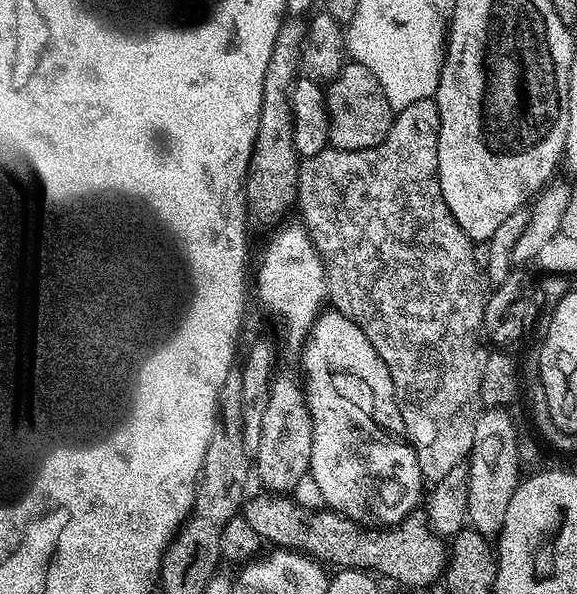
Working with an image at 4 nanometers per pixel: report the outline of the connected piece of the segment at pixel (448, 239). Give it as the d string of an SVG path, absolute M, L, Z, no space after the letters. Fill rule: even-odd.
M429 97L429 98L428 98L428 99L420 99L420 100L419 100L419 101L417 101L417 102L416 102L416 103L412 103L412 104L411 104L411 105L410 105L410 106L408 106L408 107L404 107L404 108L403 108L403 109L399 109L399 110L397 110L397 113L396 113L396 116L395 116L395 118L394 118L394 122L393 122L393 123L392 123L392 127L391 127L391 128L390 128L390 130L389 130L389 131L388 131L388 135L387 135L387 136L386 136L386 138L384 138L384 140L382 140L382 142L381 142L381 143L380 143L380 144L379 144L379 145L377 145L377 147L368 147L368 148L367 148L367 149L357 149L357 150L356 150L356 151L348 151L348 150L347 150L347 149L336 149L336 148L333 148L333 147L327 147L327 148L326 148L326 149L325 149L325 150L324 150L324 151L320 151L320 152L319 152L319 153L317 153L317 154L316 154L316 155L312 155L312 156L311 156L311 157L303 157L303 158L301 158L301 161L300 161L300 164L299 164L299 167L298 167L298 200L297 200L297 202L296 202L296 213L299 213L299 215L300 215L300 216L302 216L302 217L299 217L299 218L300 218L300 223L301 223L301 224L302 224L302 225L303 225L303 226L305 226L305 228L306 228L306 230L307 230L307 231L308 231L308 235L309 235L309 236L310 236L310 238L311 238L311 239L312 239L312 243L313 243L313 244L314 244L314 246L315 246L315 247L316 247L316 251L317 251L317 252L318 252L318 254L319 254L319 255L320 255L320 259L321 259L321 260L322 260L322 266L323 266L323 267L324 267L324 271L325 271L325 272L326 272L326 291L327 291L327 294L328 294L328 301L329 301L329 304L330 304L330 305L331 305L331 306L333 306L333 308L335 308L335 309L337 309L337 310L338 310L338 312L339 312L339 313L343 313L343 315L344 315L344 316L346 316L346 317L347 317L347 318L348 318L348 319L352 319L352 323L356 323L356 327L360 327L360 331L364 331L364 335L368 335L368 343L372 343L372 347L376 347L376 355L380 355L380 359L384 359L384 367L388 367L388 375L392 375L392 387L393 387L393 388L394 388L394 398L396 398L396 399L397 399L397 400L398 400L398 406L399 406L399 407L400 407L400 419L404 419L404 427L405 427L405 428L406 428L406 435L405 435L405 440L407 440L407 441L409 441L409 443L410 443L410 446L411 446L411 447L412 447L412 448L413 448L413 449L414 449L414 450L415 450L415 451L416 451L416 459L417 459L417 460L418 460L418 462L419 462L419 463L420 463L420 471L421 471L421 472L422 472L422 476L423 476L423 478L425 478L425 480L426 480L426 481L427 481L427 482L430 482L430 483L433 483L433 482L435 482L435 481L439 481L439 480L440 480L440 479L444 479L444 475L448 475L448 471L452 471L452 467L456 467L456 466L457 466L457 465L461 465L461 464L463 464L463 462L465 462L465 461L466 461L466 460L467 460L467 458L468 458L468 457L469 457L469 455L470 455L470 449L471 449L471 448L472 448L472 447L473 447L473 435L474 435L474 434L475 434L475 432L476 432L476 421L477 421L477 417L478 417L478 415L479 415L479 413L481 413L481 411L483 411L483 409L484 409L484 406L483 406L483 403L482 403L482 396L481 396L481 395L480 395L480 379L481 379L481 378L482 378L482 362L483 362L483 360L484 360L484 357L483 357L483 354L481 354L481 355L480 355L480 354L478 354L478 337L479 337L479 341L480 341L480 334L481 334L481 333L482 333L482 332L483 332L483 328L482 328L482 320L483 320L483 319L484 319L484 311L485 311L485 310L486 310L486 298L487 298L487 296L488 296L488 293L487 293L487 290L485 290L485 291L484 291L484 290L482 290L482 285L483 285L483 286L484 286L484 273L483 273L483 270L482 270L482 269L481 269L481 268L478 268L478 266L477 266L477 265L476 265L476 262L475 262L475 260L474 260L474 258L473 258L473 257L472 257L472 249L473 249L473 247L474 247L474 244L475 244L475 242L473 242L473 241L471 241L471 239L470 239L470 237L469 237L469 236L468 236L468 235L466 235L466 234L465 234L465 233L464 233L464 231L463 231L463 230L462 230L462 228L461 228L461 227L460 227L460 223L456 223L456 219L455 219L455 218L454 218L454 216L453 216L453 215L452 215L452 211L448 211L448 203L444 203L444 195L443 195L443 194L442 194L442 192L441 192L441 191L440 191L440 179L439 179L439 178L438 178L438 140L439 140L439 139L440 139L440 111L439 111L439 110L438 110L438 104L437 104L437 103L436 103L436 102L434 102L434 98L433 98L433 97Z

